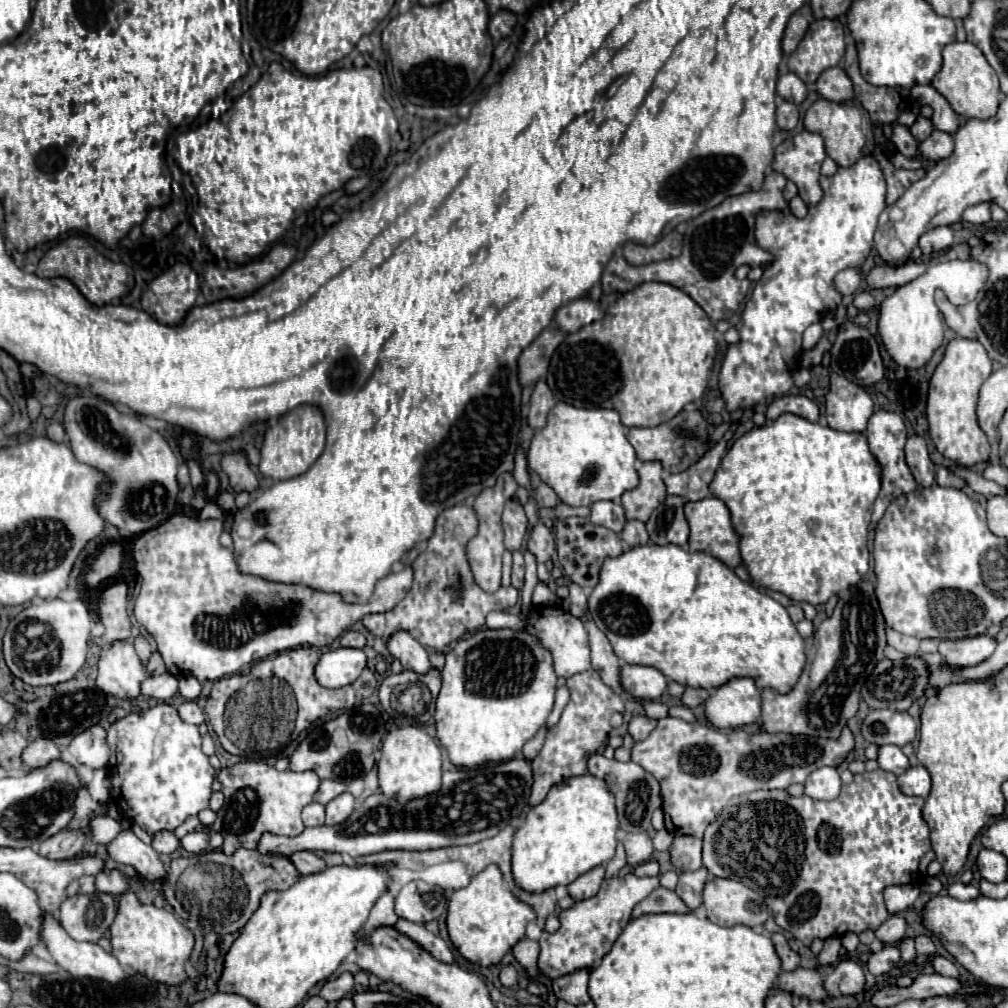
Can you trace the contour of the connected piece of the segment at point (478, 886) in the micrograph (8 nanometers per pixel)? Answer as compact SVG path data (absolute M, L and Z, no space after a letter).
M488 866L476 874L466 888L452 894L446 928L462 958L478 966L492 966L498 964L514 948L514 944L524 938L526 924L534 918L534 910L528 904L518 902L512 892L502 886L502 874L498 866Z

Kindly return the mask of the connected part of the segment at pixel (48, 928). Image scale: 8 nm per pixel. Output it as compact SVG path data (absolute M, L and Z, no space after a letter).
M42 912L42 914L44 914L44 922L40 926L40 938L58 966L62 966L66 972L70 972L72 976L78 976L78 978L96 978L96 980L104 980L110 984L118 984L118 982L126 980L126 972L122 970L122 966L118 964L118 960L112 954L104 952L98 944L76 942L76 940L68 938L64 928L52 914L48 914L48 912Z

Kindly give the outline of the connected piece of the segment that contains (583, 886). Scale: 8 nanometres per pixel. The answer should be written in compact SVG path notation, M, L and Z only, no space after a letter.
M596 866L590 872L586 872L580 878L576 878L572 884L568 884L568 892L570 892L570 896L574 900L592 898L598 892L602 880L604 880L604 868L602 866Z

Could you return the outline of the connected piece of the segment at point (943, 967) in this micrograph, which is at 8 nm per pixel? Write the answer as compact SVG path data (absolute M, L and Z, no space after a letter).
M936 956L936 958L934 958L934 970L936 970L938 974L942 974L942 976L952 976L952 978L958 976L956 964L950 962L950 960L946 960L944 956Z

